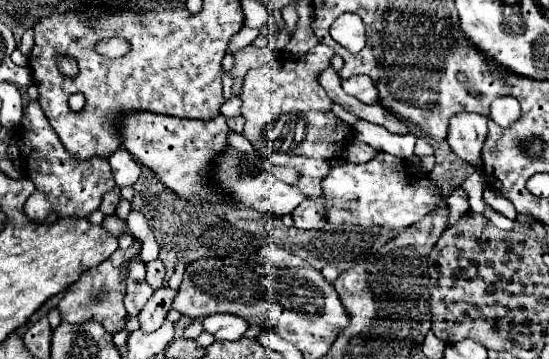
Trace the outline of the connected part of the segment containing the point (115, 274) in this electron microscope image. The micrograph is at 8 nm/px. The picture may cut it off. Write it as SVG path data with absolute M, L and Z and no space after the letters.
M135 240L127 250L117 248L107 260L103 260L99 266L87 270L81 274L81 278L67 288L63 300L59 302L59 310L63 316L63 322L71 322L71 324L81 324L87 320L97 320L105 326L107 332L115 334L117 330L125 328L125 306L123 306L123 296L125 296L125 280L121 276L121 264L131 260L137 252L141 250L141 240Z

